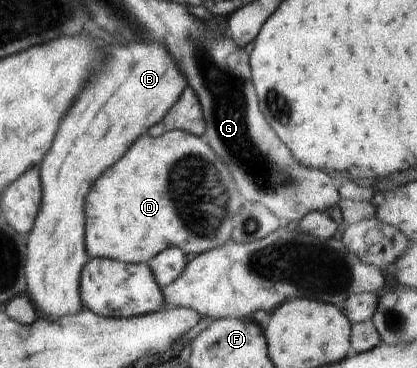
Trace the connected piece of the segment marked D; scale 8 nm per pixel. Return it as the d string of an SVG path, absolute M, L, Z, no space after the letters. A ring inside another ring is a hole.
M169 131L161 137L143 135L133 141L125 157L91 185L91 193L85 201L85 249L91 258L105 257L132 264L147 264L168 247L178 247L185 255L199 255L232 241L234 217L243 209L243 202L227 165L218 161L202 136L183 131Z

